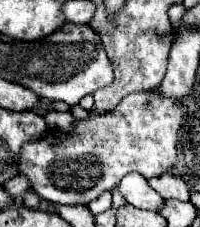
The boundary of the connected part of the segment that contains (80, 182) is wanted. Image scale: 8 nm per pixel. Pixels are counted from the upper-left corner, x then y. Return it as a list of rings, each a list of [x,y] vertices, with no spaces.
[[[134,92],[128,94],[112,112],[108,114],[94,114],[88,120],[76,122],[76,134],[62,138],[58,144],[58,138],[42,138],[40,142],[26,142],[24,150],[20,152],[20,174],[24,174],[32,182],[32,192],[36,192],[40,198],[54,202],[54,204],[66,204],[66,206],[88,206],[92,200],[96,200],[102,192],[114,190],[118,182],[130,174],[138,172],[144,178],[154,178],[164,174],[176,164],[176,136],[178,128],[184,120],[184,106],[176,106],[176,102],[168,102],[168,98],[160,98],[160,92]]]

